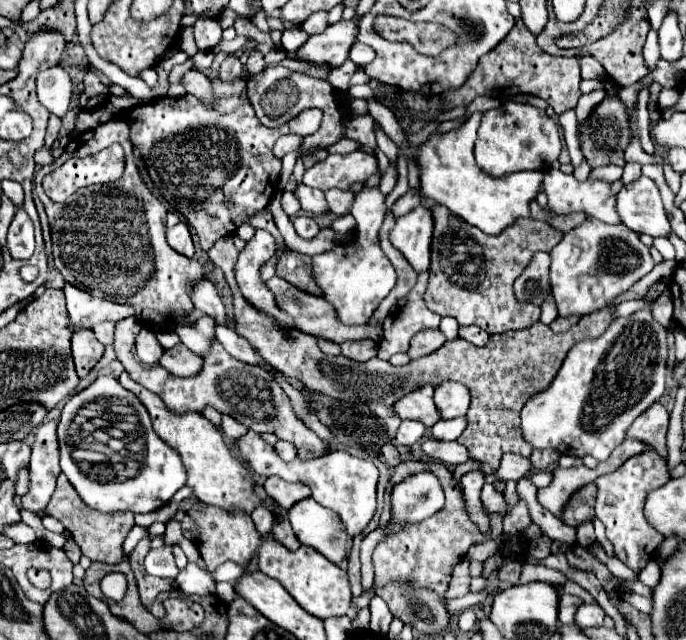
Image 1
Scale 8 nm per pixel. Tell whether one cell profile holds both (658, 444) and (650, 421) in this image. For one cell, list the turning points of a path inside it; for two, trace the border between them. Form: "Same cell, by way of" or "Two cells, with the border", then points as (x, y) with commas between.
Same cell, by way of (653, 433)

